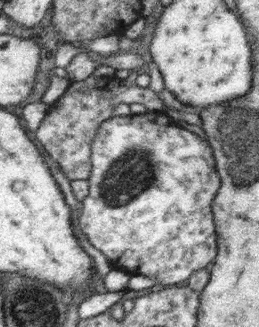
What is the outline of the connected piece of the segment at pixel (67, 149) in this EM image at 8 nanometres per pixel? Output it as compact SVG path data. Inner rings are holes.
M89 75L83 81L70 83L65 95L47 111L36 137L50 157L60 164L69 180L89 180L93 175L93 141L101 131L102 123L113 117L113 109L121 103L129 106L132 103L142 103L148 107L149 112L164 112L166 109L159 94L150 87L138 87L134 83L125 86L124 79L119 81L113 76L96 78Z

